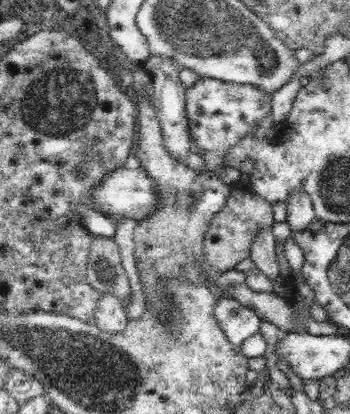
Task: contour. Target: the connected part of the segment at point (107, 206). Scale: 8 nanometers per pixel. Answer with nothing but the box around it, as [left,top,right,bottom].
[89,165,153,227]

